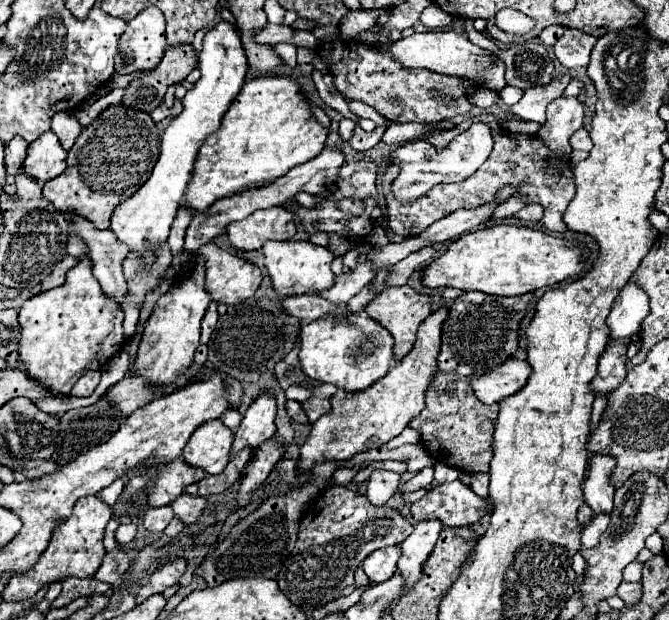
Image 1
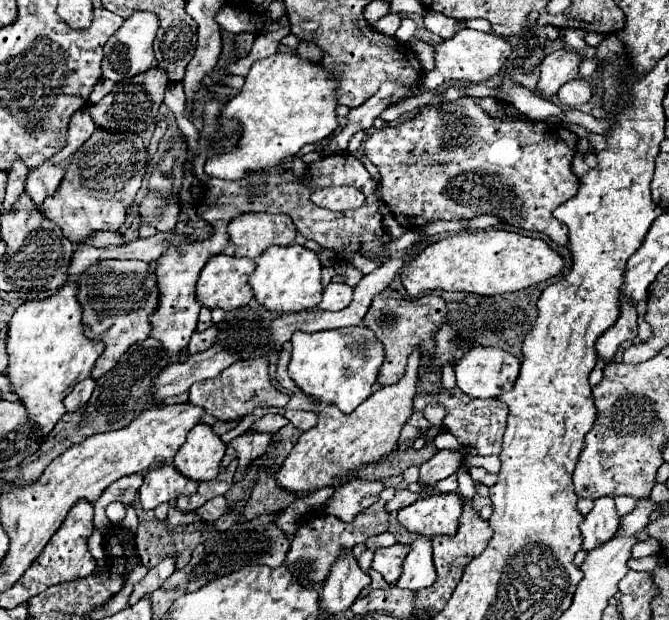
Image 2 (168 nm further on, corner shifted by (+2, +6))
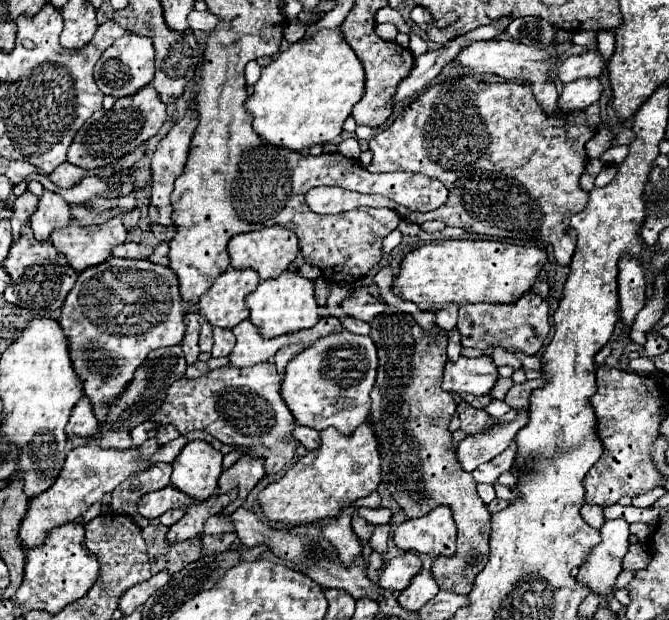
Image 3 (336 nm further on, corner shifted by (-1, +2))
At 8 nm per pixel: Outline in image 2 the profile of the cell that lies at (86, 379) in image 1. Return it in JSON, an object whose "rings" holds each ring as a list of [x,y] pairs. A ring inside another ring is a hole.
{"rings":[[[86,378],[86,380],[80,380],[74,390],[68,394],[68,398],[64,400],[64,406],[68,412],[76,412],[80,406],[84,406],[88,402],[88,398],[92,396],[92,390],[96,386],[96,380],[94,378]]]}

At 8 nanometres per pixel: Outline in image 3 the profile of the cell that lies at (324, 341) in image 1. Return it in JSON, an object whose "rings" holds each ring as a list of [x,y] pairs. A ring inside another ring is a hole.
{"rings":[[[347,330],[329,334],[313,342],[307,350],[297,354],[285,368],[281,396],[301,426],[317,432],[333,426],[349,436],[367,420],[369,392],[375,384],[377,348],[369,336],[357,336]]]}

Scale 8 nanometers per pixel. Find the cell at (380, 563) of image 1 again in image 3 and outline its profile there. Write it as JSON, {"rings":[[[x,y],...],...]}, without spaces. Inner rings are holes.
{"rings":[[[405,552],[397,558],[391,558],[381,568],[379,586],[391,592],[401,592],[411,584],[413,576],[419,574],[419,570],[421,570],[421,558],[411,552]]]}

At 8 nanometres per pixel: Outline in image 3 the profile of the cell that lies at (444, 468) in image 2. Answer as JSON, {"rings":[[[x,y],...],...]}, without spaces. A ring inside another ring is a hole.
{"rings":[[[527,408],[517,412],[517,418],[513,422],[495,424],[491,430],[467,436],[457,446],[457,456],[465,472],[473,472],[477,466],[493,460],[497,454],[501,454],[509,442],[515,438],[515,434],[529,422]]]}

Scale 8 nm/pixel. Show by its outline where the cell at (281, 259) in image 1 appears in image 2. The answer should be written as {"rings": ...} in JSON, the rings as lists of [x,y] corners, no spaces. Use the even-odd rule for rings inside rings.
{"rings":[[[300,244],[270,246],[256,260],[256,270],[250,276],[250,286],[260,304],[274,312],[298,312],[314,308],[322,300],[322,264],[314,250]]]}

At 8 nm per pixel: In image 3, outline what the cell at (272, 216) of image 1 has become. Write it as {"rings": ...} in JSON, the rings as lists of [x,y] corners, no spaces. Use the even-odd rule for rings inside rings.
{"rings":[[[271,226],[265,230],[257,230],[257,232],[247,232],[247,234],[239,234],[233,236],[229,240],[229,258],[231,258],[231,266],[237,270],[255,270],[261,280],[269,280],[269,278],[277,278],[281,272],[285,272],[295,256],[299,254],[299,246],[297,246],[297,236],[287,230],[287,228],[279,228],[279,226]]]}

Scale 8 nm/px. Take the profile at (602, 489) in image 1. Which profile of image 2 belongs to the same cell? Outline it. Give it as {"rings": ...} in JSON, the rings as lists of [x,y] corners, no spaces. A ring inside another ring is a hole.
{"rings":[[[600,496],[594,500],[594,508],[586,514],[584,522],[580,524],[584,536],[584,550],[592,550],[600,546],[604,540],[610,540],[620,526],[620,516],[616,514],[614,498]]]}

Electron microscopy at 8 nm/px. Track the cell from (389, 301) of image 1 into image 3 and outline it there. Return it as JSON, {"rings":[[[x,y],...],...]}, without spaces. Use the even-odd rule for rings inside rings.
{"rings":[[[393,314],[393,316],[377,316],[371,322],[371,338],[379,350],[379,368],[377,380],[371,390],[371,414],[369,422],[373,426],[373,434],[379,442],[381,454],[381,470],[387,480],[395,486],[395,502],[403,508],[409,518],[417,518],[419,504],[449,504],[453,520],[457,524],[457,552],[451,558],[435,558],[431,568],[432,575],[440,589],[469,594],[473,590],[475,576],[485,568],[489,560],[489,510],[477,496],[477,482],[471,474],[467,474],[457,458],[457,450],[453,446],[453,436],[449,432],[449,422],[455,414],[455,400],[449,392],[441,390],[443,366],[447,362],[447,338],[443,330],[435,330],[433,336],[423,334],[421,326],[411,318],[411,314]]]}

